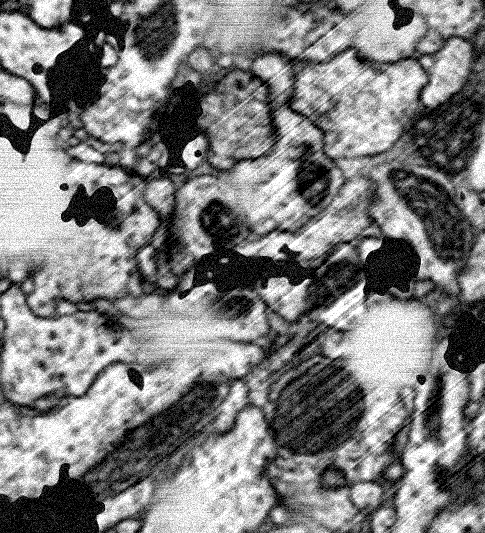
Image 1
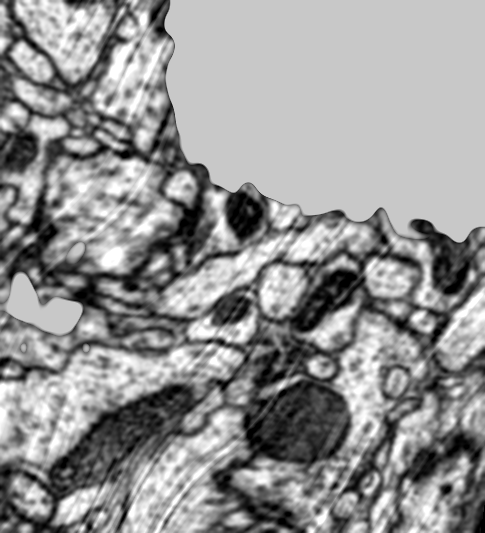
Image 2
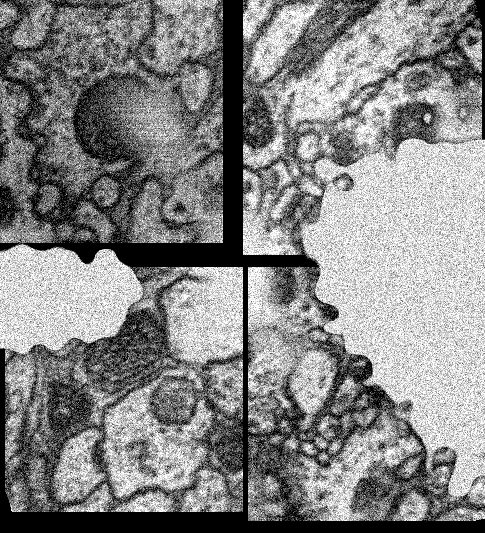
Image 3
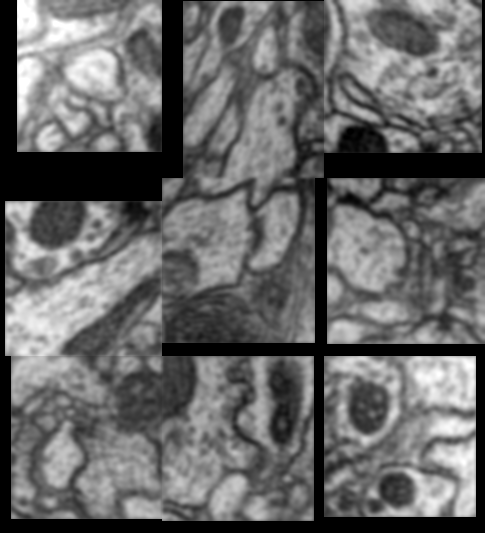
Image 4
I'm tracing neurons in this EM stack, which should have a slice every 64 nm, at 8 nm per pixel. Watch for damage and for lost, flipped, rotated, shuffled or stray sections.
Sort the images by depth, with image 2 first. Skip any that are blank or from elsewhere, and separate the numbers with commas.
2, 1, 3, 4

